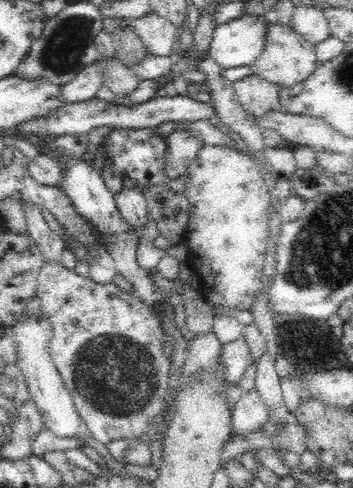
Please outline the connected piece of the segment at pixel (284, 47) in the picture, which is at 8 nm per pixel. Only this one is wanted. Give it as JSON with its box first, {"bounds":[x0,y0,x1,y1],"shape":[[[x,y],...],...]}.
{"bounds":[251,23,318,87],"shape":[[[274,23],[267,27],[266,46],[262,55],[251,64],[252,74],[280,87],[306,80],[318,66],[315,46],[303,40],[290,25]]]}

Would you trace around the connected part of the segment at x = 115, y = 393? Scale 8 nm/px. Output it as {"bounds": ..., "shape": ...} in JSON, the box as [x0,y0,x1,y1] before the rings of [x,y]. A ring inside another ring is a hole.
{"bounds":[36,262,170,445],"shape":[[[45,262],[41,266],[37,276],[37,291],[36,295],[40,298],[41,313],[49,318],[51,324],[51,334],[49,338],[48,350],[52,360],[55,362],[61,377],[63,378],[64,386],[70,391],[74,406],[82,417],[83,430],[91,436],[98,443],[104,445],[108,442],[130,438],[139,437],[149,431],[150,425],[153,423],[154,417],[163,409],[165,402],[165,394],[168,388],[168,372],[170,372],[170,360],[163,351],[163,336],[165,335],[163,329],[163,320],[165,319],[165,312],[159,312],[150,308],[133,295],[132,292],[126,292],[116,284],[109,282],[106,284],[98,284],[88,276],[78,275],[74,269],[68,269],[62,265],[61,262]]]}

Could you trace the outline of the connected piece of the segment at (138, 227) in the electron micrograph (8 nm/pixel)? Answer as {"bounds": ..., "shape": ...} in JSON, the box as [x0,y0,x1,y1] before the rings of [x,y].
{"bounds":[114,188,148,231],"shape":[[[126,188],[114,196],[118,210],[129,225],[136,231],[141,231],[148,222],[148,205],[143,193],[135,188]]]}

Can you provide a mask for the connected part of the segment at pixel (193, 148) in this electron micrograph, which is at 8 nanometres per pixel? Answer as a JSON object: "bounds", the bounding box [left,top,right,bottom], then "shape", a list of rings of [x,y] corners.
{"bounds":[164,129,204,179],"shape":[[[175,129],[166,137],[166,156],[164,156],[164,170],[173,179],[187,172],[190,163],[196,158],[204,141],[190,135],[186,129]]]}

